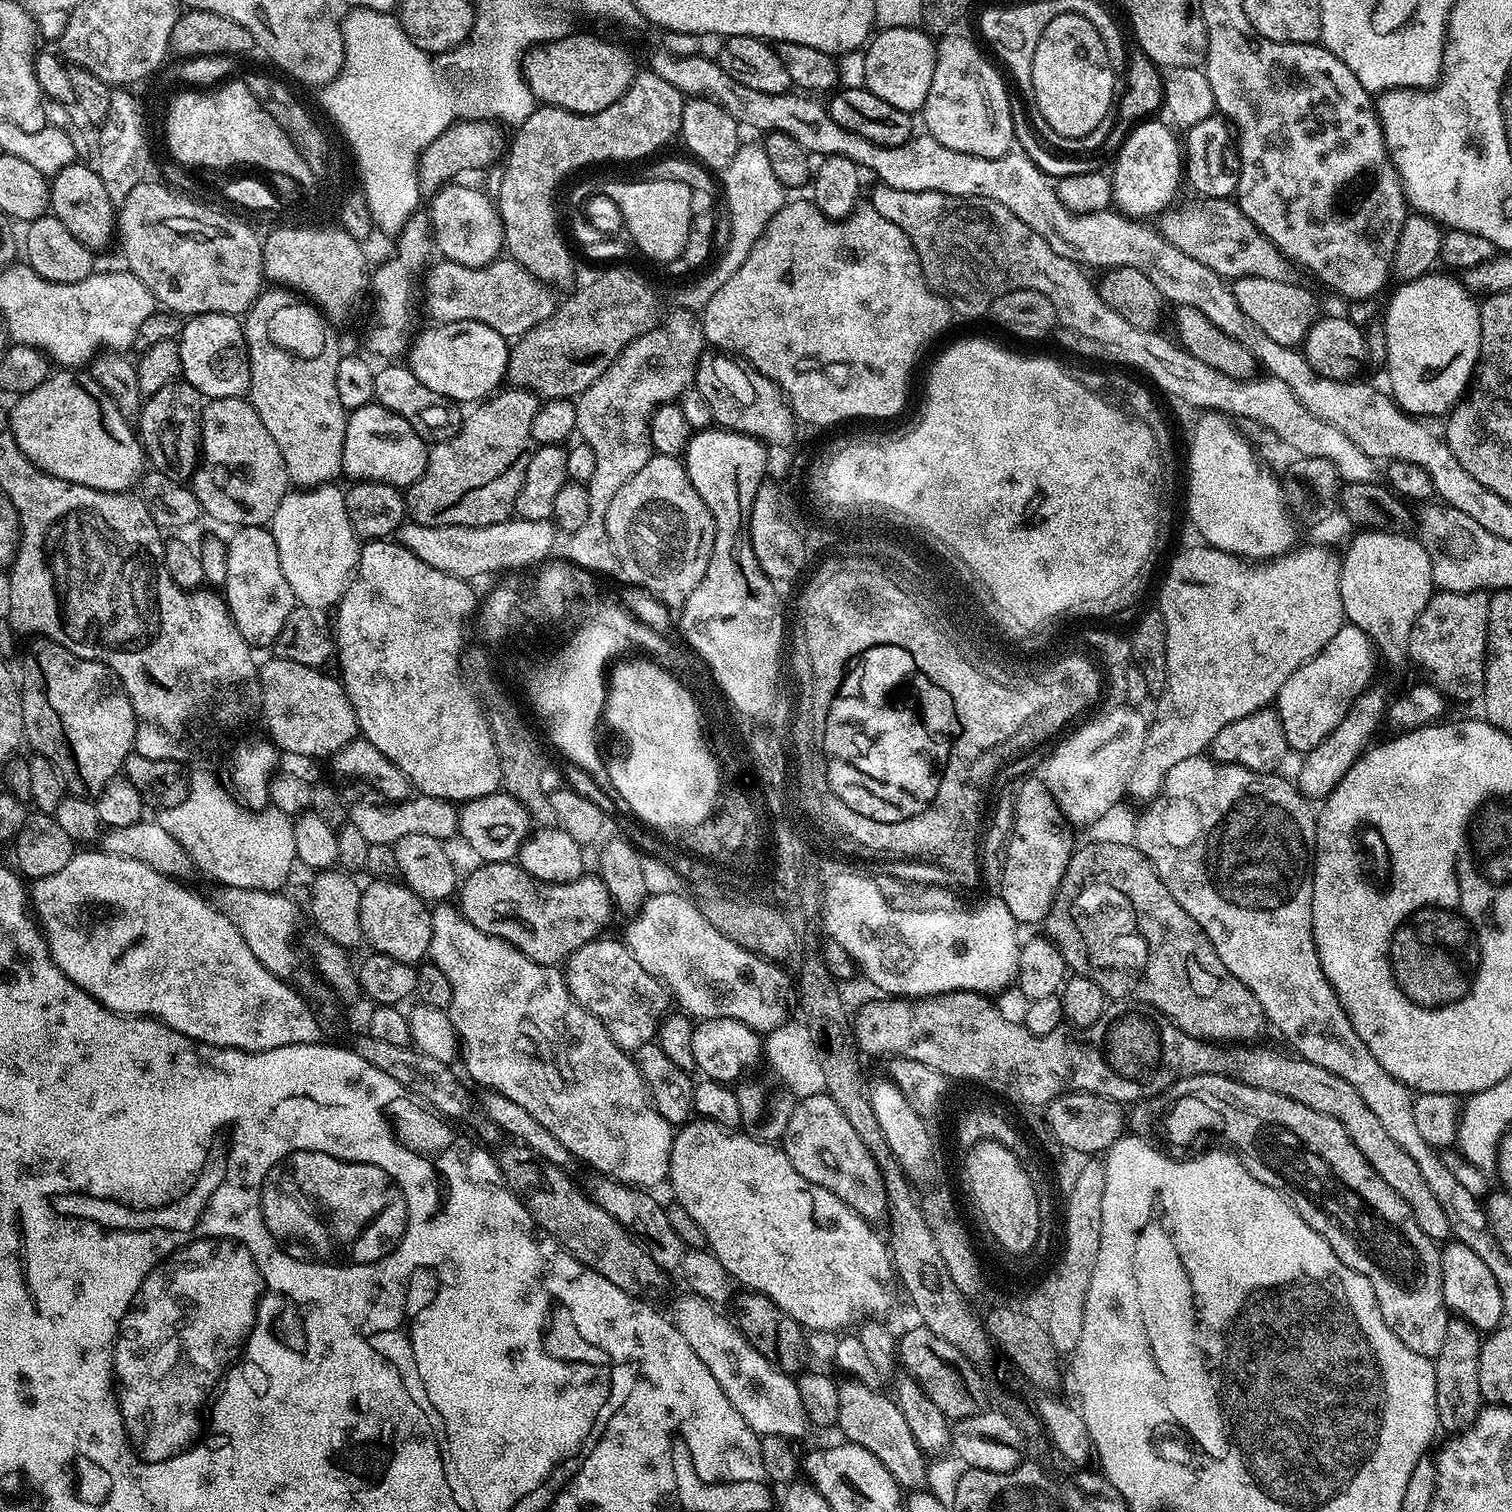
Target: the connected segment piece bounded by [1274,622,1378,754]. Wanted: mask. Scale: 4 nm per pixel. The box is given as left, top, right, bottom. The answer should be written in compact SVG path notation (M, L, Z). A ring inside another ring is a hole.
M1348 622L1338 630L1338 634L1334 634L1334 638L1330 638L1330 642L1326 642L1326 646L1317 656L1298 666L1298 670L1294 670L1290 678L1286 678L1282 690L1276 695L1274 707L1280 713L1282 730L1293 753L1303 754L1318 746L1318 742L1322 742L1322 738L1326 738L1338 726L1338 722L1346 718L1348 709L1373 683L1372 671L1376 668L1376 662L1378 663L1378 656L1371 637Z

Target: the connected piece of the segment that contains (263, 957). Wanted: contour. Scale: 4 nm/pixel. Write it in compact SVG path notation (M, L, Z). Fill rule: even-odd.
M213 883L212 889L206 893L206 899L218 914L230 918L246 938L246 946L254 950L254 958L270 970L280 980L291 981L292 967L296 964L296 952L292 949L292 938L296 934L296 923L300 920L300 912L296 909L296 904L290 897L284 896L283 891L263 892L253 888L243 888L242 886L230 886L229 884Z

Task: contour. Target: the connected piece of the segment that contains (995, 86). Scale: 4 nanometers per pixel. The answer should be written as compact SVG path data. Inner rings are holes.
M941 35L936 45L934 82L930 82L930 94L926 94L922 109L927 135L942 142L946 150L958 150L978 158L1007 156L1014 148L1012 112L1008 109L1004 84L996 73L997 65L976 49L974 41L952 35Z

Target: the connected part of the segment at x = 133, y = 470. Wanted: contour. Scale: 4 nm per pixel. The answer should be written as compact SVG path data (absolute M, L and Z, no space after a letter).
M56 371L38 390L30 390L13 403L10 427L18 450L47 476L103 492L129 491L146 464L146 453L133 425L122 418L106 393L91 392L75 371Z

